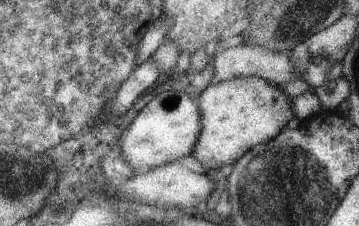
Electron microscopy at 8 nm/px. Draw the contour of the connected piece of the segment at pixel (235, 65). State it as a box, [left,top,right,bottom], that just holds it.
[212,45,297,84]

